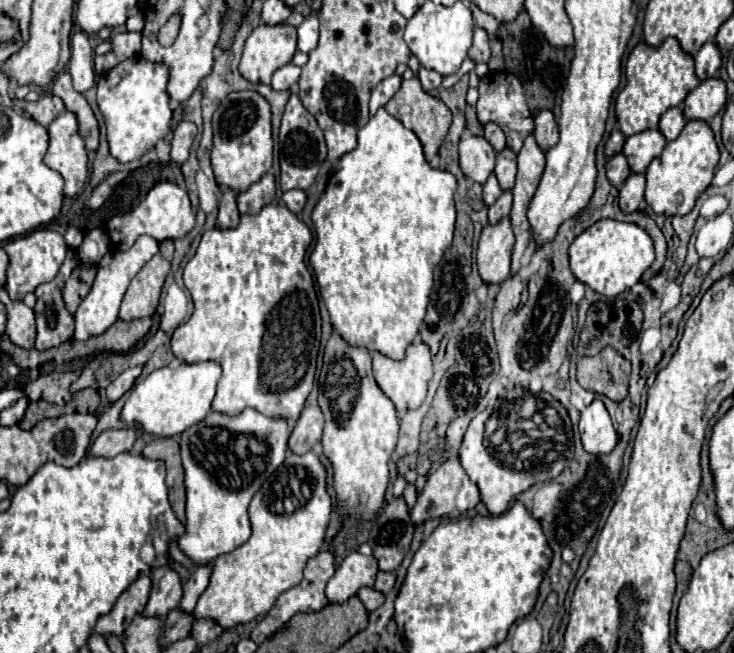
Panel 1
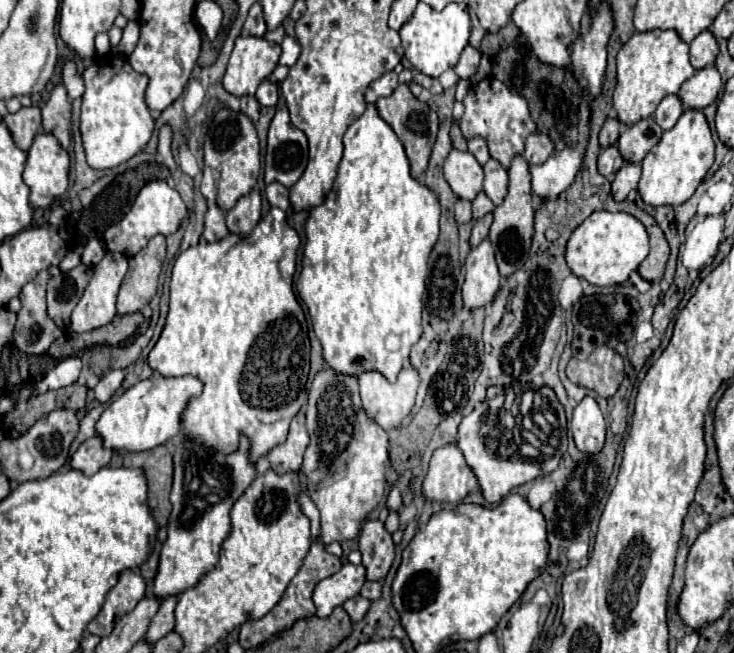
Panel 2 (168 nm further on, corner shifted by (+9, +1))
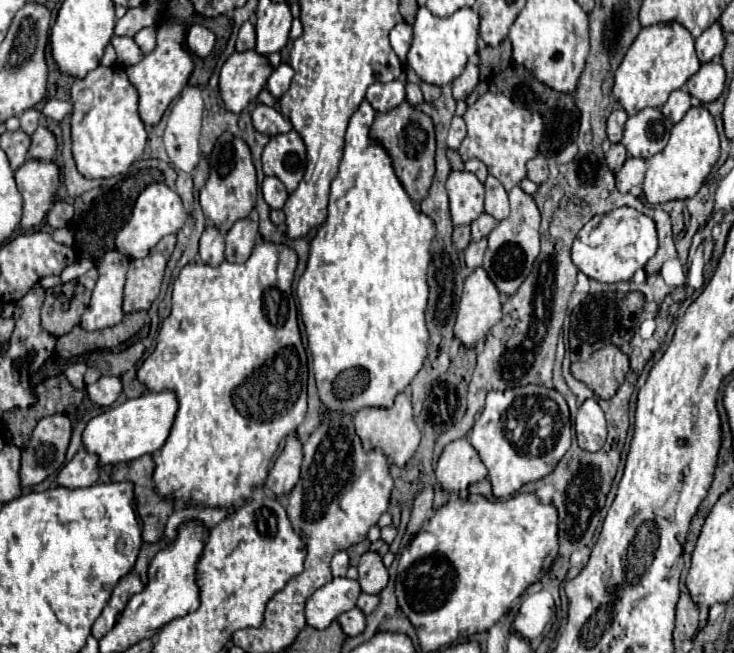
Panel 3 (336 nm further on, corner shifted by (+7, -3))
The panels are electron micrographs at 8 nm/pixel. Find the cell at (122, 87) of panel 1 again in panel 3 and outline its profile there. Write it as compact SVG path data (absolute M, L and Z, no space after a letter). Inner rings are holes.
M97 66L85 78L73 82L71 100L71 140L77 170L85 178L111 178L127 172L143 154L147 142L147 130L137 110L139 92L129 82L127 72L117 66Z

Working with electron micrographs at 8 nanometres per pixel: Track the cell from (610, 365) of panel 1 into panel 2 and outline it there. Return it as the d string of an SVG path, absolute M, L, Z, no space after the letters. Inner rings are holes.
M601 346L587 360L571 358L567 364L567 378L609 398L617 392L623 380L623 358L613 348Z

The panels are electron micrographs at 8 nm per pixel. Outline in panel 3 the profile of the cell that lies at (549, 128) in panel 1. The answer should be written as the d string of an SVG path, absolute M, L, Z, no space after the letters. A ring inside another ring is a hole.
M537 154L535 158L531 158L527 162L527 178L533 180L535 184L545 182L549 176L549 166L547 166L547 158L543 154Z

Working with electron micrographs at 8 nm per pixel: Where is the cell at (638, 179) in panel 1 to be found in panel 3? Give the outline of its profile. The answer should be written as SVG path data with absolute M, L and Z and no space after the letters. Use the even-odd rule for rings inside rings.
M627 158L627 162L615 174L615 178L617 178L617 190L621 194L627 194L633 186L641 186L643 178L645 178L645 160Z

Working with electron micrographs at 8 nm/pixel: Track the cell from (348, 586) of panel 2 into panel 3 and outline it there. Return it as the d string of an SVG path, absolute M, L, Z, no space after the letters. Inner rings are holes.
M333 578L329 584L315 590L307 600L307 608L305 608L307 624L317 630L327 628L339 614L355 606L359 594L361 594L361 586L357 580Z

